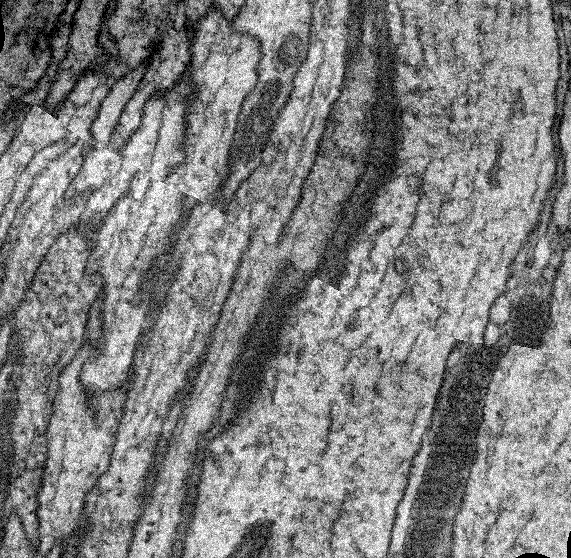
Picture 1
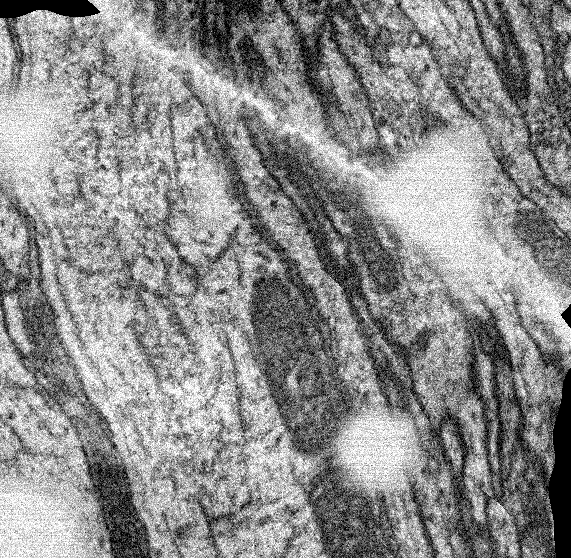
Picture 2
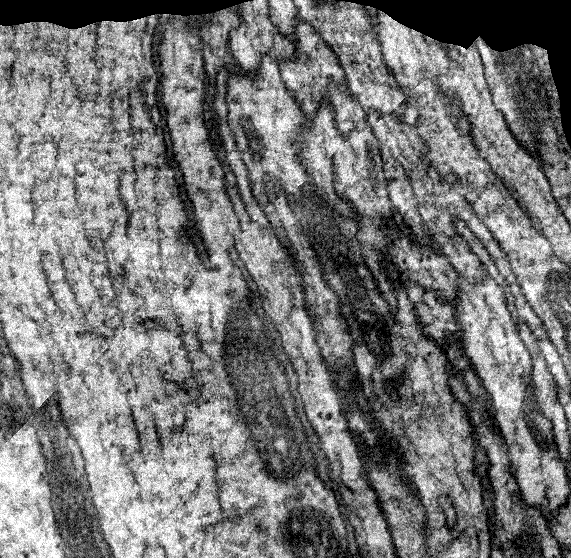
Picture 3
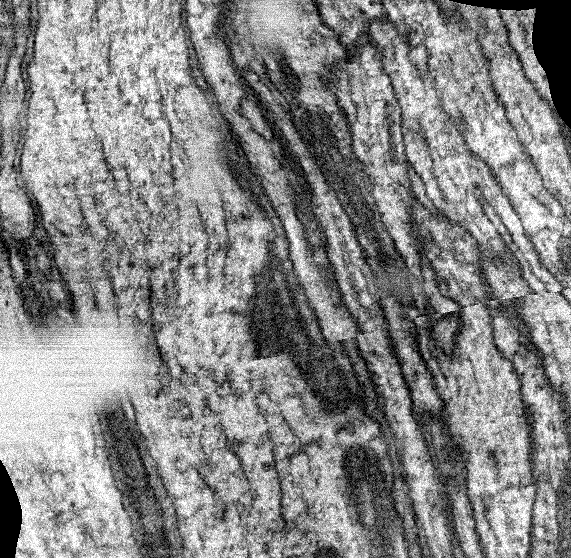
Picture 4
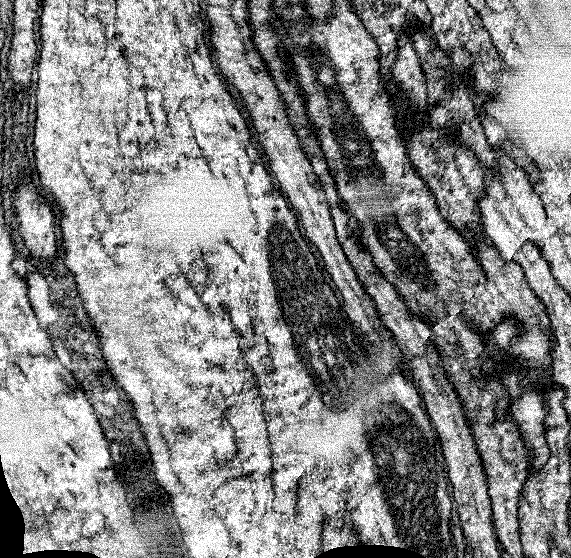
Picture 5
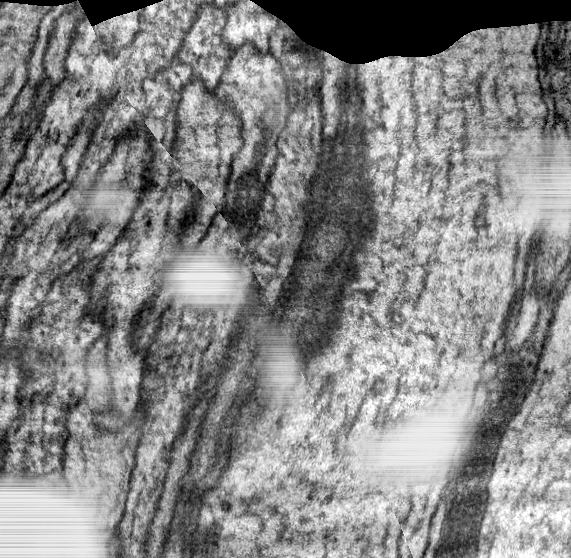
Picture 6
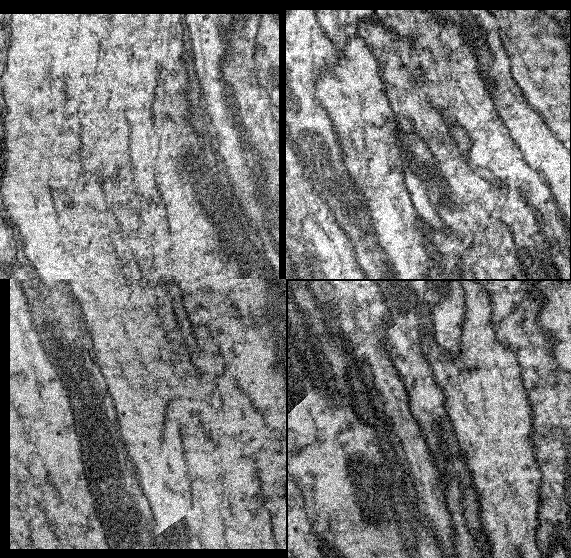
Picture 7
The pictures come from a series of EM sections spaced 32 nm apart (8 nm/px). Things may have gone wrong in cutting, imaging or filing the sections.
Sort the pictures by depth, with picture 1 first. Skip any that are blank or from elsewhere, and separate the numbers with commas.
1, 6, 7, 4, 3, 2, 5

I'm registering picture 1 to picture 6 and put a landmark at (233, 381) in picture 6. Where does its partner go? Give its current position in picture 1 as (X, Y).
(229, 340)

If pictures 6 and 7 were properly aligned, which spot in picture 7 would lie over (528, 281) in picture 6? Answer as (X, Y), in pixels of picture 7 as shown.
(21, 254)

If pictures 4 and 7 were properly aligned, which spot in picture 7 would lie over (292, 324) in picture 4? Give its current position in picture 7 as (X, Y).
(293, 341)

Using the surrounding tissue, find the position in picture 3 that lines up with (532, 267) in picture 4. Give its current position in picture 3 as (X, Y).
(515, 303)

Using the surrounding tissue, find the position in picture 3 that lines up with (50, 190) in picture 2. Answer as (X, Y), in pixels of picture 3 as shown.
(4, 240)

